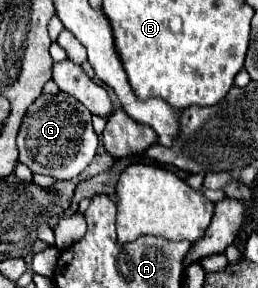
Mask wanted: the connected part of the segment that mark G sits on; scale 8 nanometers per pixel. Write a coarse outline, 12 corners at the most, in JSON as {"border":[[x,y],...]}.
{"border":[[66,93],[24,115],[18,159],[56,179],[80,175],[100,139]]}

